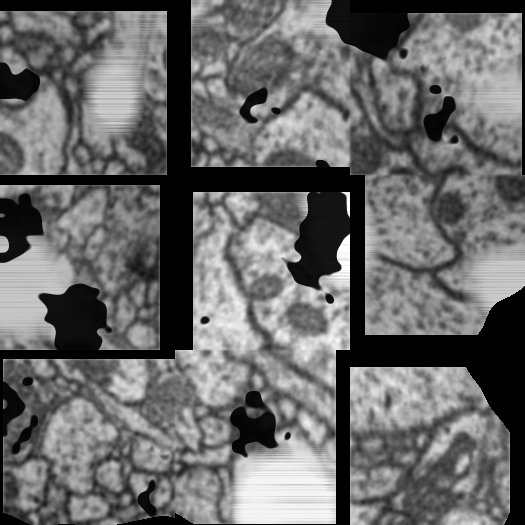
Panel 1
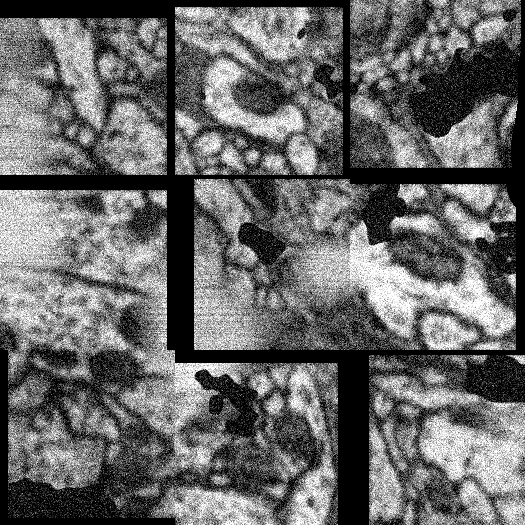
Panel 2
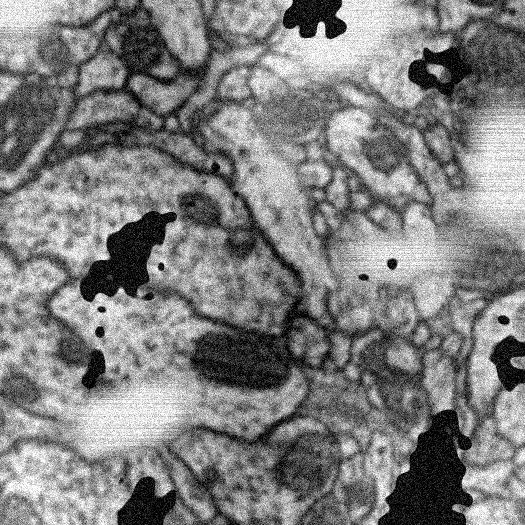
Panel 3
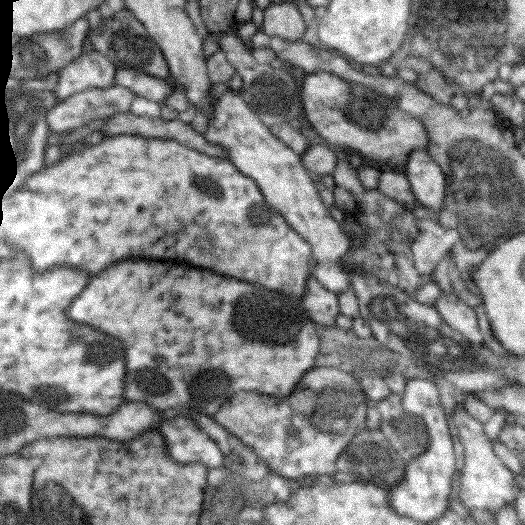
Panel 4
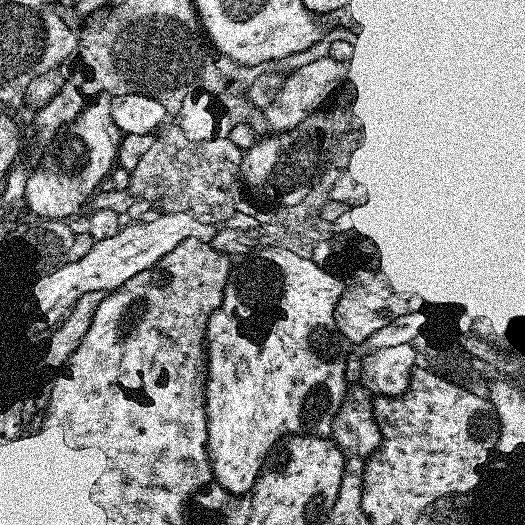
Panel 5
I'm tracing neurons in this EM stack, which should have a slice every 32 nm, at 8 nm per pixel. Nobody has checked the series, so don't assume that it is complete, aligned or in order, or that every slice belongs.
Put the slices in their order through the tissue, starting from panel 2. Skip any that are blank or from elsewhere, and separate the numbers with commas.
2, 4, 1, 3, 5

